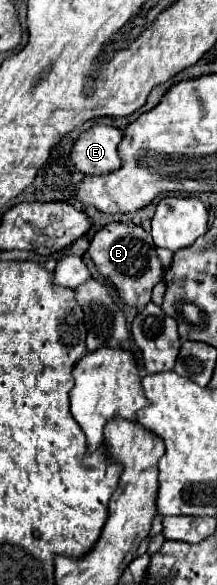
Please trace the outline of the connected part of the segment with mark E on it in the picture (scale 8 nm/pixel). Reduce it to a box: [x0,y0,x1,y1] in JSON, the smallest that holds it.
[69,123,123,175]

